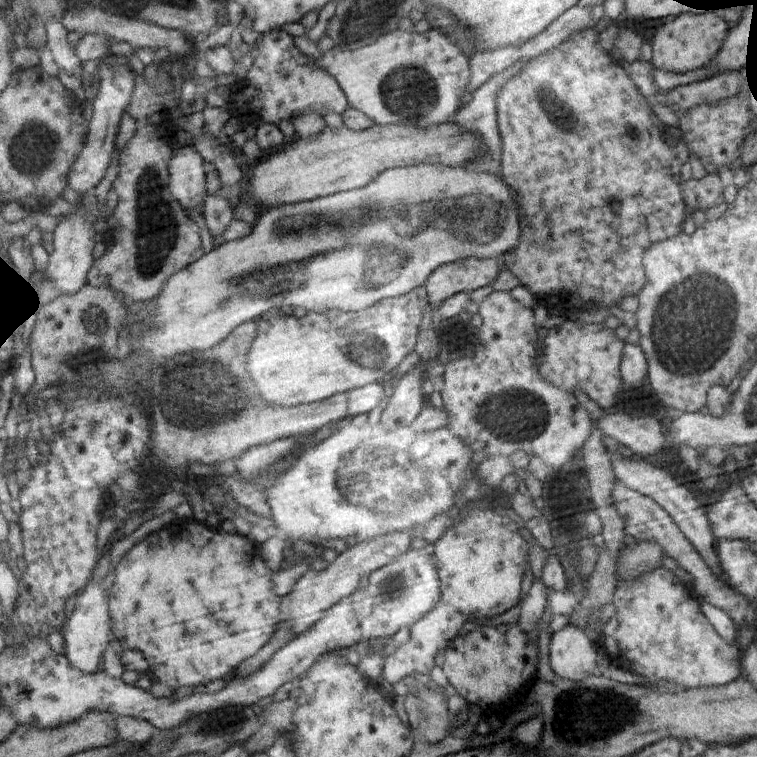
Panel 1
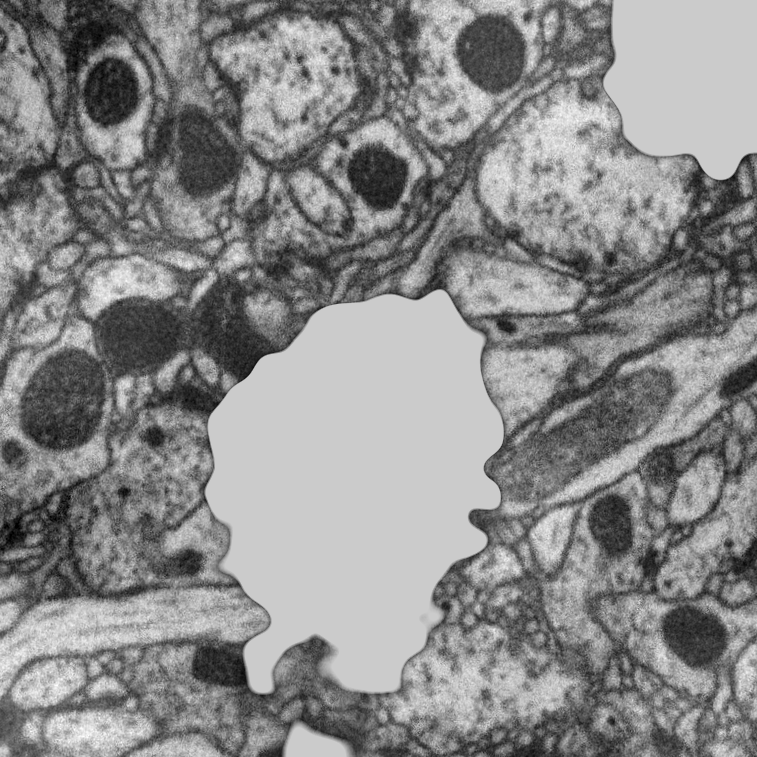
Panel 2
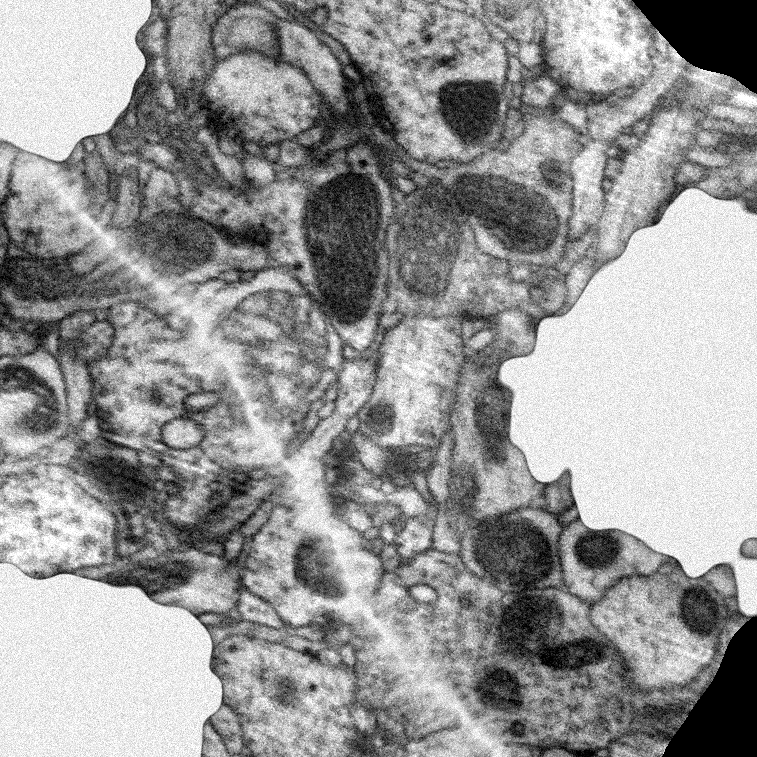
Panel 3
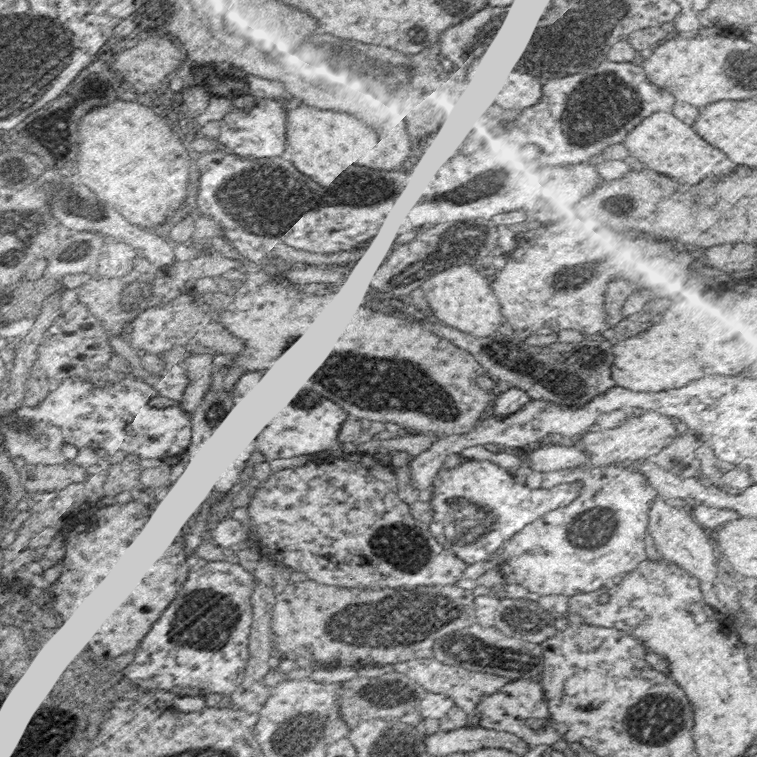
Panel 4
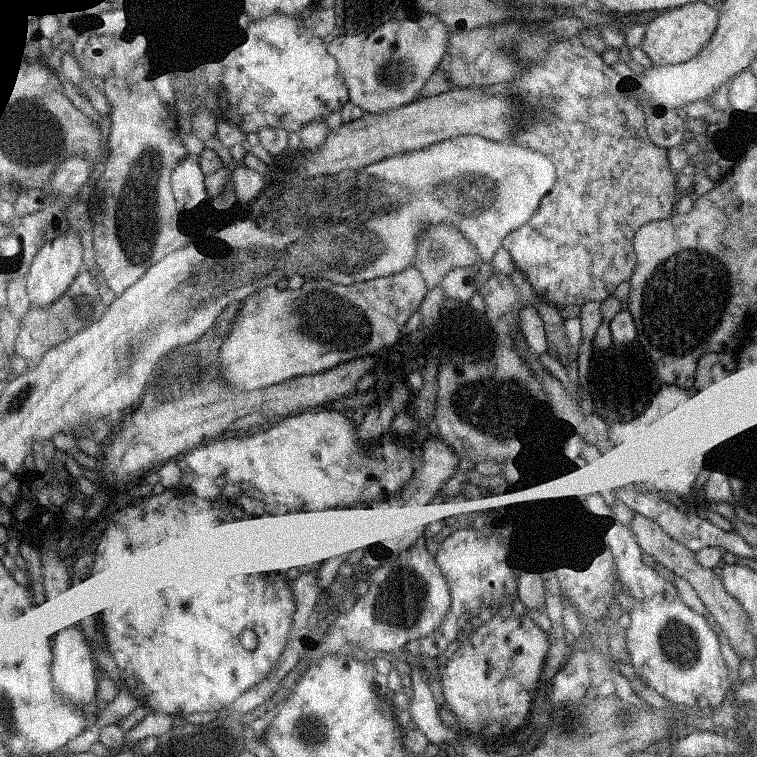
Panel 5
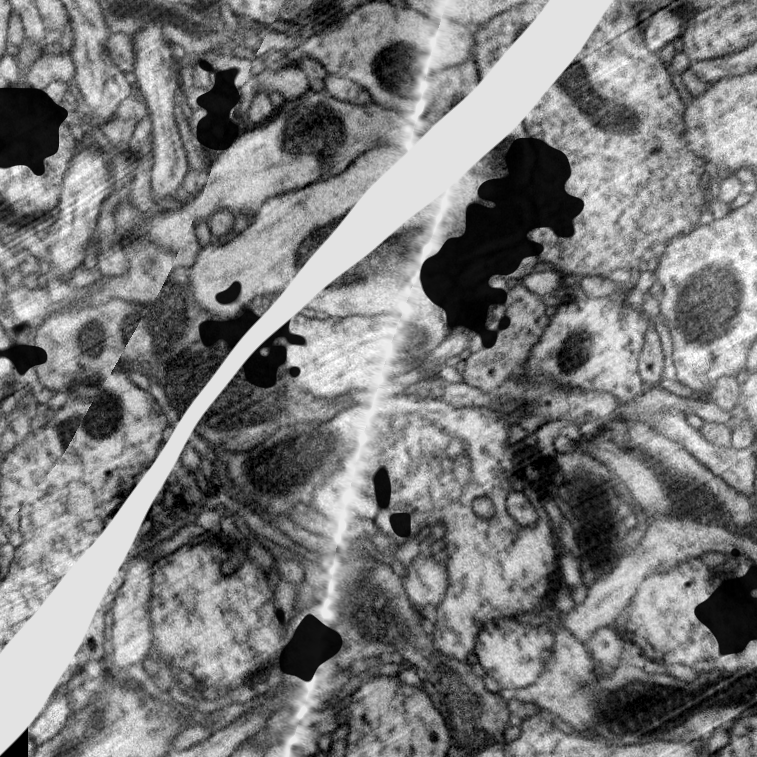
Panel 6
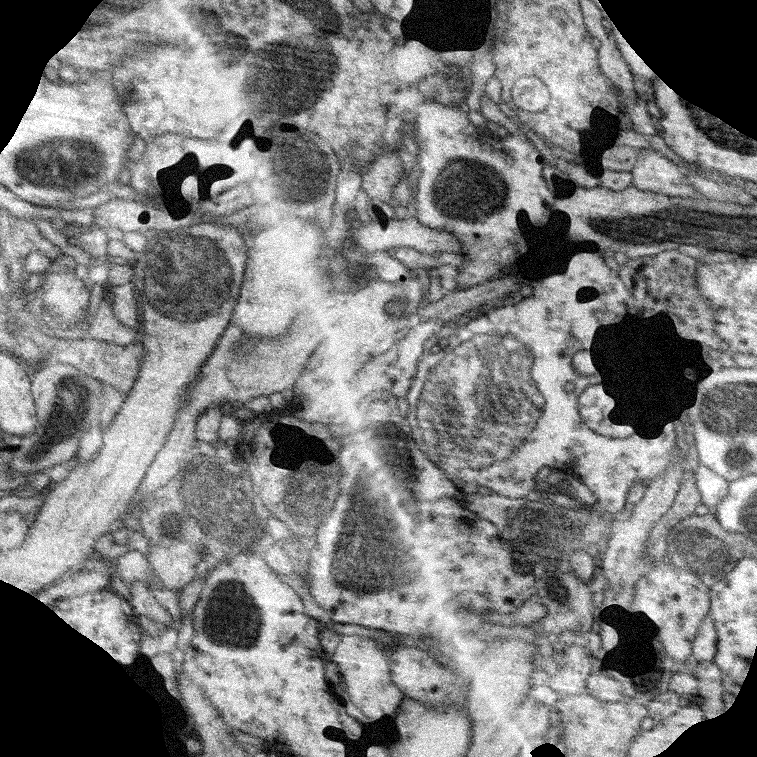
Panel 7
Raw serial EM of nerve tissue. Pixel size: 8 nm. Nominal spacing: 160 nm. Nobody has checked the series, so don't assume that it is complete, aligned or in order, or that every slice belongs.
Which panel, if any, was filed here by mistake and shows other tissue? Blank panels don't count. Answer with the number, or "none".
4

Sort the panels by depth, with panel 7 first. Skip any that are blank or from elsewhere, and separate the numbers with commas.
7, 3, 6, 1, 5, 2

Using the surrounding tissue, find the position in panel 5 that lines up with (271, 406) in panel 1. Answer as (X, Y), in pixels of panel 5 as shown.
(263, 381)

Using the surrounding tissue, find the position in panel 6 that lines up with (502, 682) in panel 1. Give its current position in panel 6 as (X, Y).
(532, 674)

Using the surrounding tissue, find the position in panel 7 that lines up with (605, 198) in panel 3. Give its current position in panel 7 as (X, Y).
(118, 504)

